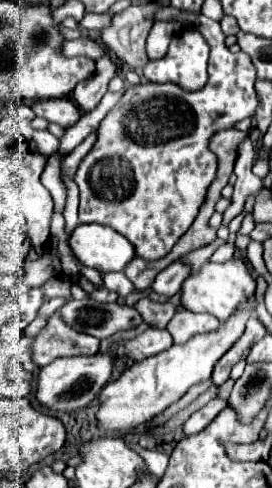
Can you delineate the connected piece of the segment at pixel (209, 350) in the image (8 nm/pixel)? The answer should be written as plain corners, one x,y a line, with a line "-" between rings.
255,299
243,303
241,311
237,311
229,321
221,323
217,331
195,335
185,345
173,345
173,349
167,349
159,355
133,363
129,369
121,373
119,379
115,379
113,383
107,383
101,389
97,425
105,431
115,431
115,433
131,431
139,423
145,423
151,417
165,411
171,403
181,399
191,385
211,377
213,365
243,335
245,323
253,313
255,313

